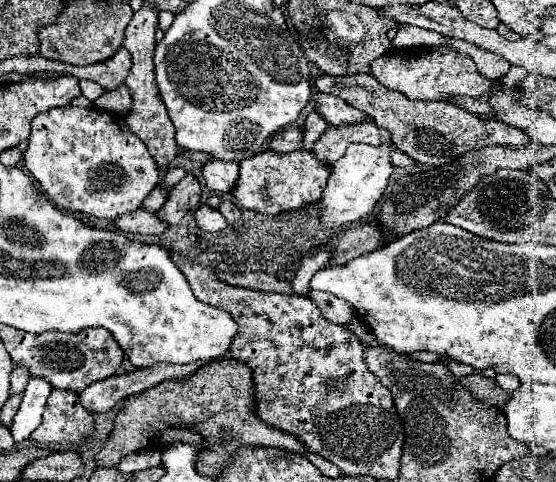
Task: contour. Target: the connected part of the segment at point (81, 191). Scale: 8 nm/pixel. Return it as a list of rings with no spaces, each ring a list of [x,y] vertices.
[[[61,106],[37,114],[23,162],[59,208],[107,220],[137,210],[159,178],[147,146],[129,130],[125,118],[97,108]]]

